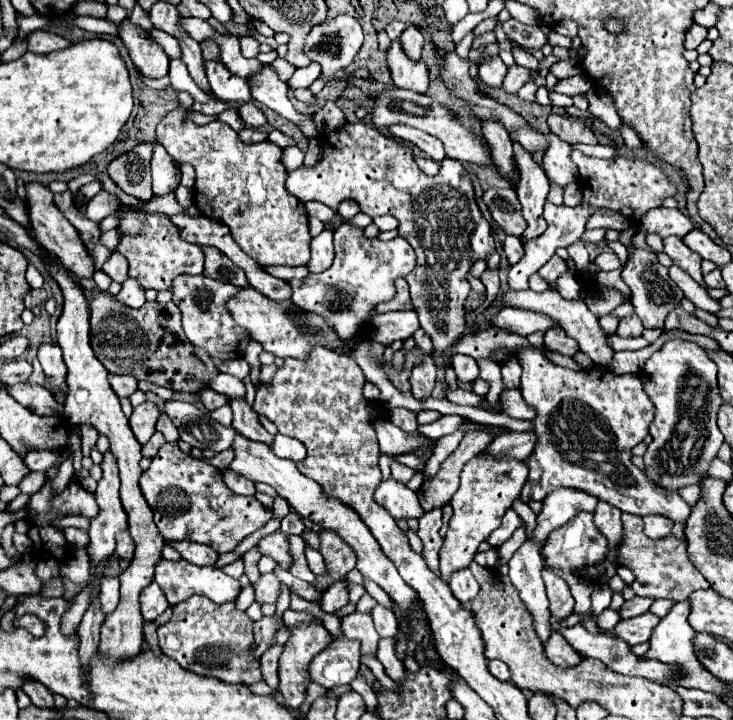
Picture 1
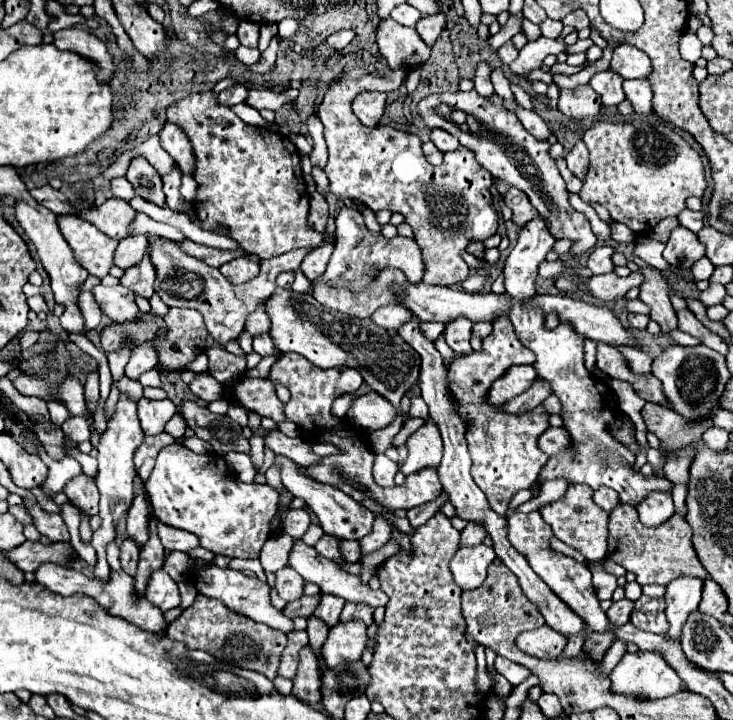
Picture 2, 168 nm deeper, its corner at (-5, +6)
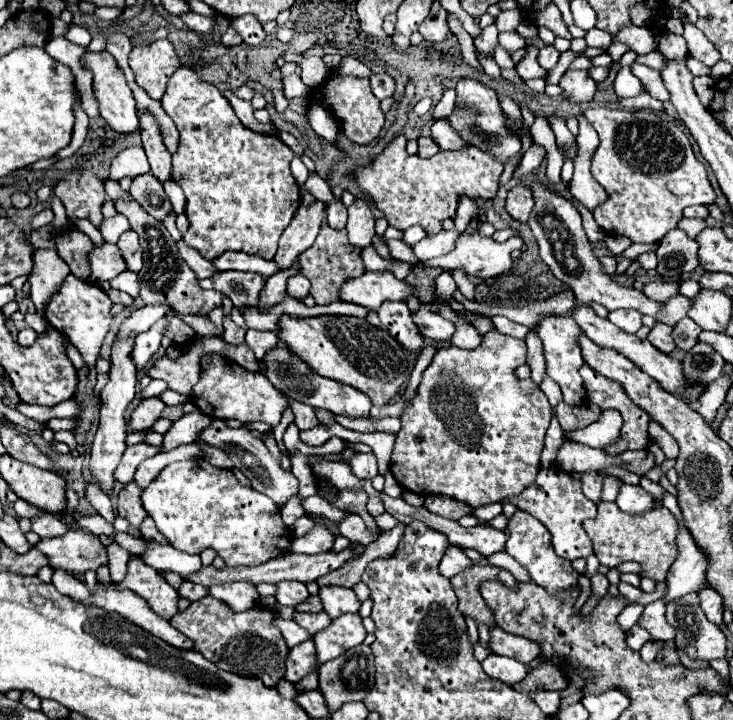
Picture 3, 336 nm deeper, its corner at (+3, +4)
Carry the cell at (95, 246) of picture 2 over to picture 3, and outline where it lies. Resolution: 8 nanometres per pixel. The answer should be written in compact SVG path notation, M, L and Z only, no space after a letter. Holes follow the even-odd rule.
M103 242L101 246L93 244L93 250L87 254L87 260L91 266L93 280L111 280L125 270L125 262L121 258L119 248L109 242Z

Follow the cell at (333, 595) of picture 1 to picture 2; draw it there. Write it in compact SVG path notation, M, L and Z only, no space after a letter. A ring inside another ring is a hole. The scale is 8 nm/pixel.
M327 594L327 596L321 598L321 604L317 606L315 616L321 618L325 622L325 626L331 628L331 626L335 626L339 622L339 614L343 610L343 604L345 604L343 598L333 598L333 596Z

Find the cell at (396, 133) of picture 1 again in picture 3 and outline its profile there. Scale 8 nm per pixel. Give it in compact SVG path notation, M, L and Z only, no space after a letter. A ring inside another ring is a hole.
M437 120L431 126L431 138L437 142L441 150L455 150L467 144L465 140L461 140L461 136L457 136L457 132L449 124L445 124L445 120Z

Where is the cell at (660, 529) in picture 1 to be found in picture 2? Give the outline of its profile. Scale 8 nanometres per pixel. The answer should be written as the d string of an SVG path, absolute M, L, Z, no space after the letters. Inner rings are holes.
M651 492L635 508L645 526L659 526L673 514L671 492Z

